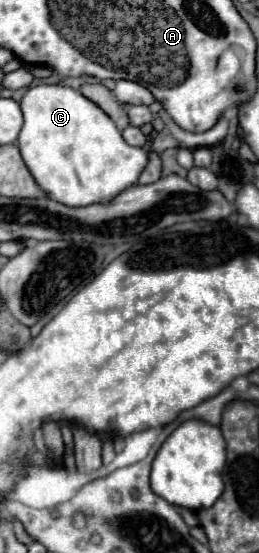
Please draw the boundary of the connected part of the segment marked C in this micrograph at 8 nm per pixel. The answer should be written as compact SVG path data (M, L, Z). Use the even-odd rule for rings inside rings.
M63 84L31 86L21 100L21 110L25 116L25 124L19 132L17 146L37 184L57 202L65 202L67 206L89 206L93 202L109 202L109 198L133 186L143 168L147 166L149 158L145 150L129 146L117 130L115 122L95 102L85 98L75 88Z

